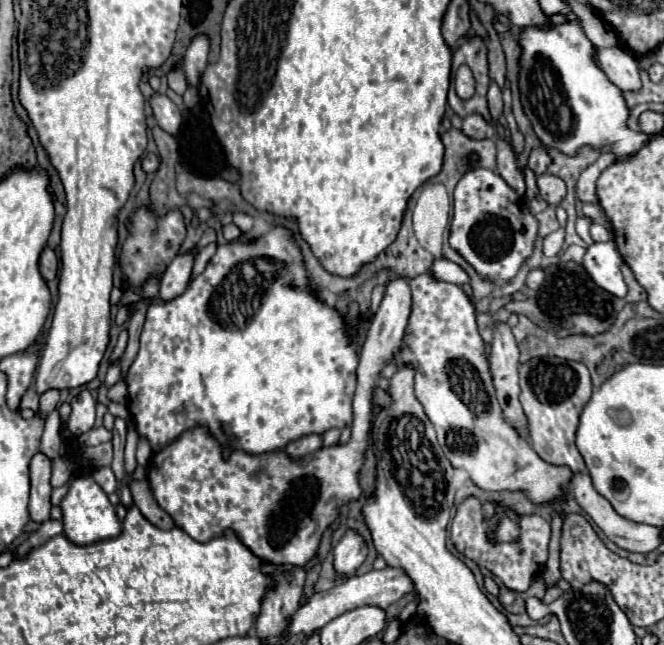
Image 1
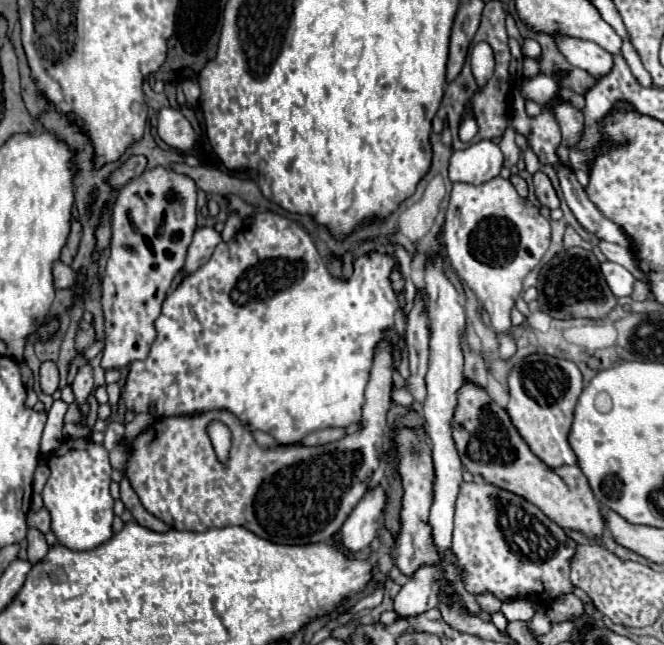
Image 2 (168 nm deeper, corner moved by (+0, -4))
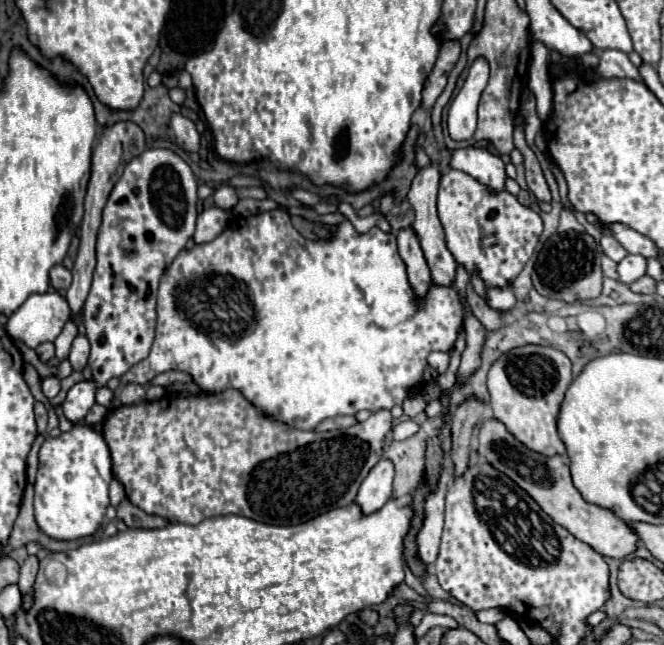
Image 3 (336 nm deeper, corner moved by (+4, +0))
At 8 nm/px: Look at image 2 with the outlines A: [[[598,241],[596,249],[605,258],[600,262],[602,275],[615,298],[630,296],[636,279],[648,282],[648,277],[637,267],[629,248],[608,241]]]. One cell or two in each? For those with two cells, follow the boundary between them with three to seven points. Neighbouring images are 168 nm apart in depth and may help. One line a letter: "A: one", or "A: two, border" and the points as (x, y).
A: two, border (605, 259), (624, 266), (636, 278)

